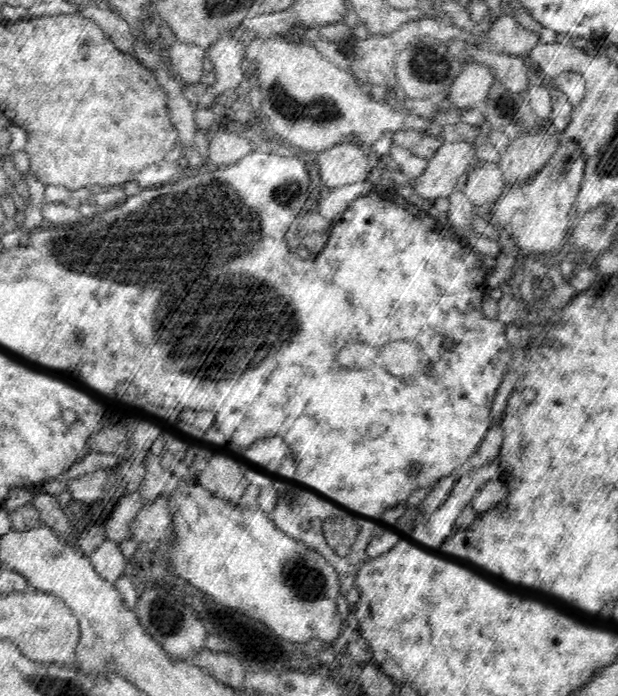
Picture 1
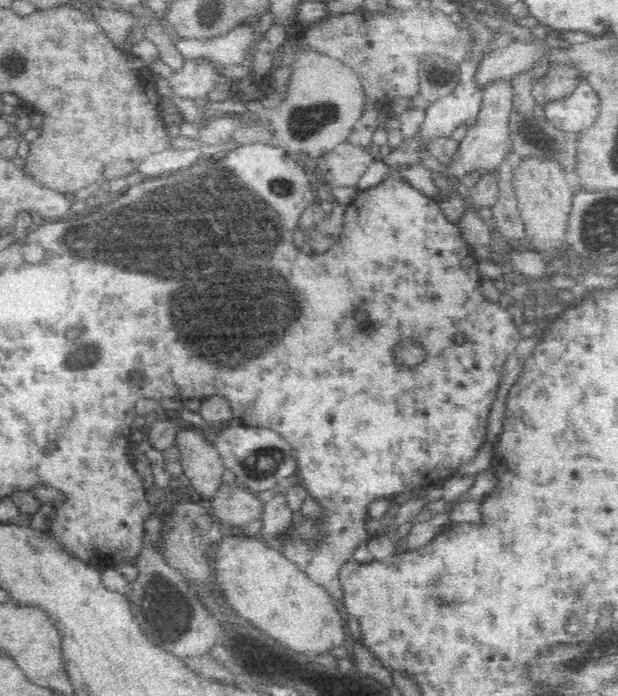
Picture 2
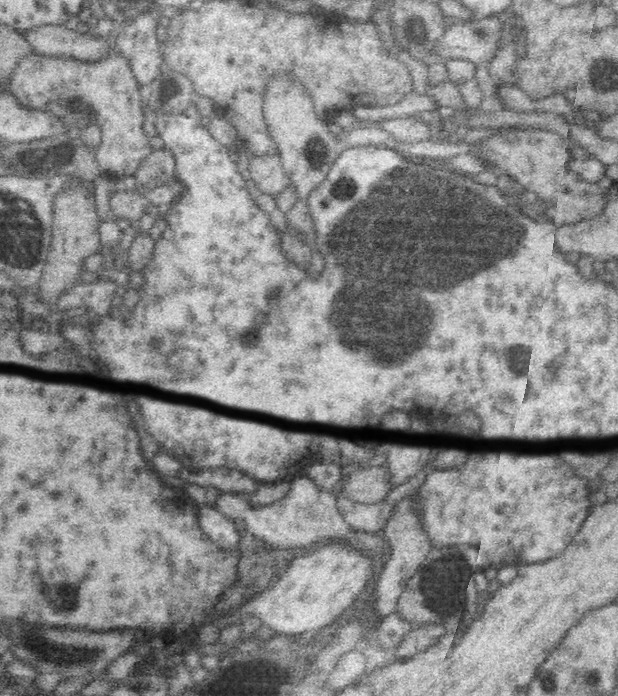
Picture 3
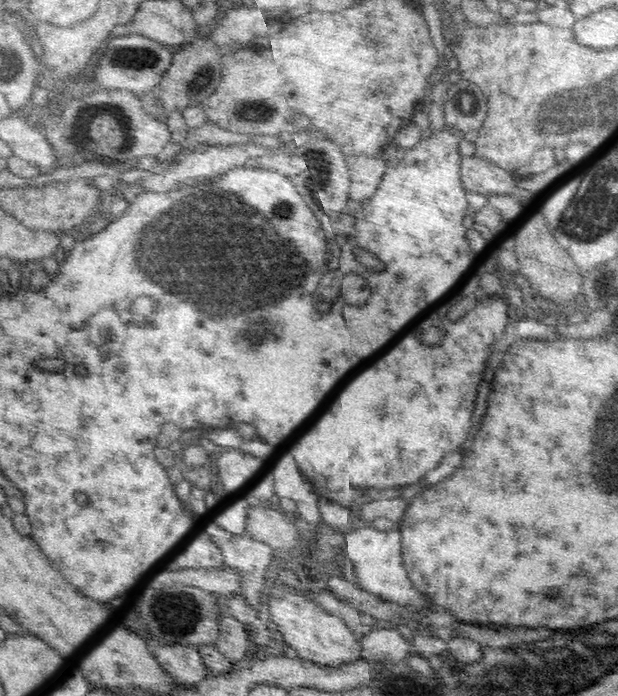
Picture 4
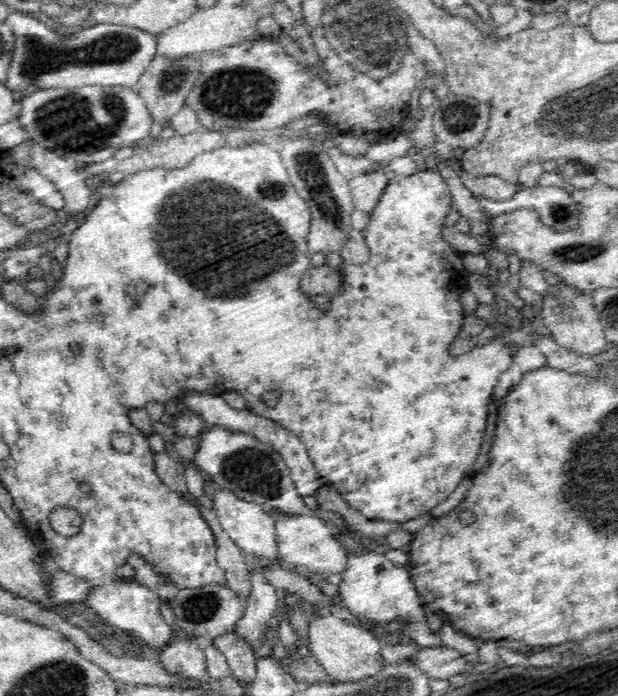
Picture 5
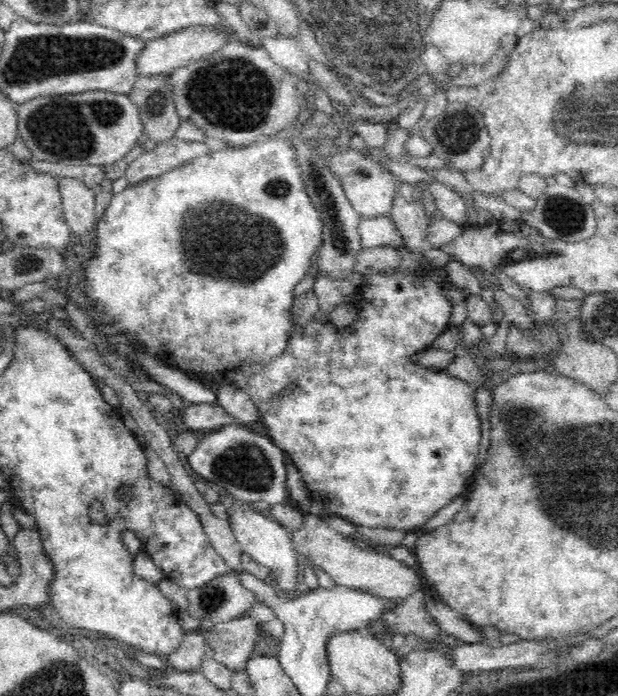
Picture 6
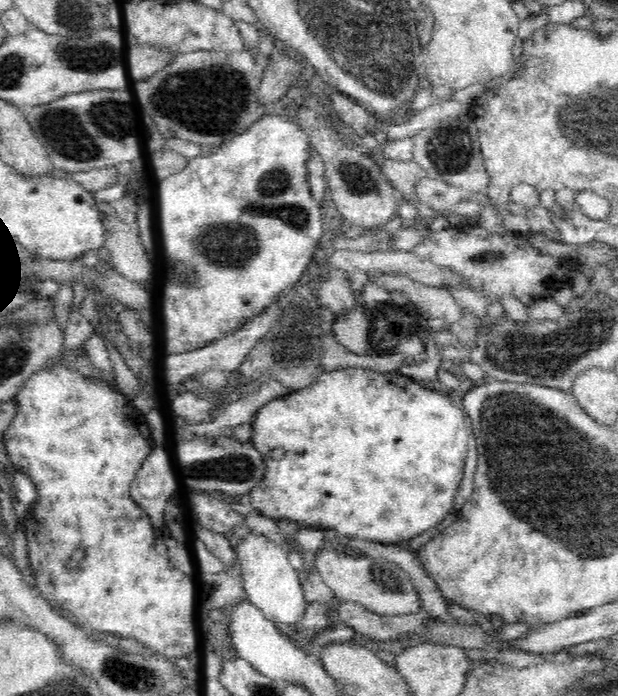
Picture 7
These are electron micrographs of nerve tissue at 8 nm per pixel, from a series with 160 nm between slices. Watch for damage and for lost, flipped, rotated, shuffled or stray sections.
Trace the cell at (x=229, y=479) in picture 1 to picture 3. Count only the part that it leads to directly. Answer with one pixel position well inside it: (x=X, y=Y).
(x=370, y=486)

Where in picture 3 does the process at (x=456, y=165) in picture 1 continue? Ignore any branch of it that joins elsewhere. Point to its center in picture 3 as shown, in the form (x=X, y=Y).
(x=103, y=93)

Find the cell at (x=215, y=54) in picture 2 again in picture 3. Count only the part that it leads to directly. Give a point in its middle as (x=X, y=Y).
(x=480, y=40)

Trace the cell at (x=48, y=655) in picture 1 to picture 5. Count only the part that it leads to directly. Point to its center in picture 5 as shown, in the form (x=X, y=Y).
(x=29, y=679)

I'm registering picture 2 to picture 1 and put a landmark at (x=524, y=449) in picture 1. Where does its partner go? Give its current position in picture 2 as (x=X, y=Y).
(x=528, y=441)

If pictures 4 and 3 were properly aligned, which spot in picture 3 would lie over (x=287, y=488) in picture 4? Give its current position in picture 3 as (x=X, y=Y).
(x=323, y=460)

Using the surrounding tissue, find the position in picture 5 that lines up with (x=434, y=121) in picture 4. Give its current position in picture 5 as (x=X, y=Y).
(x=428, y=124)

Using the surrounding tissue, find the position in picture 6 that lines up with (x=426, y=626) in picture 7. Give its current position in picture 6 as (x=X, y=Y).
(x=439, y=624)

